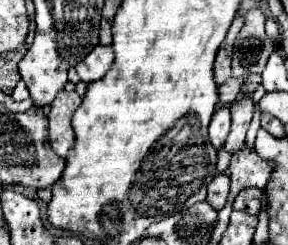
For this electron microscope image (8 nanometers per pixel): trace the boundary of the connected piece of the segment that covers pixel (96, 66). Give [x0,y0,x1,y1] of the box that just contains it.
[77,45,113,83]

